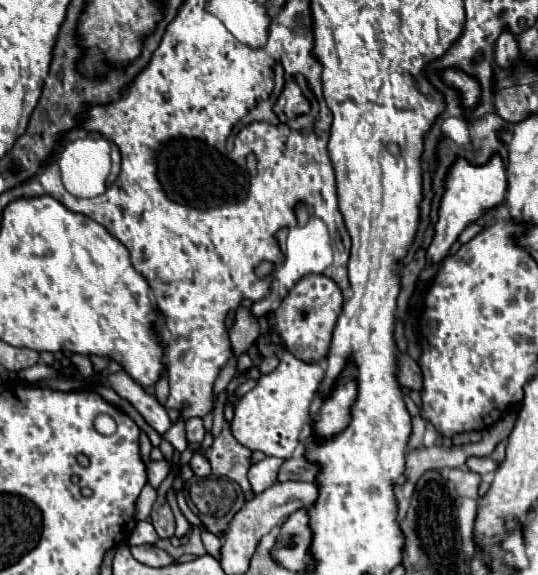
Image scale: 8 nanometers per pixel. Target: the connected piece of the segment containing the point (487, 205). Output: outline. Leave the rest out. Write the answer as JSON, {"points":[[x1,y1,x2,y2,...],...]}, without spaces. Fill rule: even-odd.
{"points":[[494,155,484,167,472,167,466,159,458,159,452,165,450,175,446,177,446,193,440,203,440,219,436,225,432,245,428,249,428,259,432,263,442,263,452,243,462,233,462,229,472,221,476,221,482,213,492,209,494,205,502,203,504,197,506,197,506,169,500,155]]}

